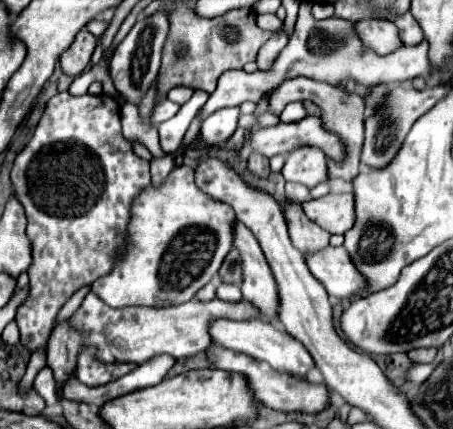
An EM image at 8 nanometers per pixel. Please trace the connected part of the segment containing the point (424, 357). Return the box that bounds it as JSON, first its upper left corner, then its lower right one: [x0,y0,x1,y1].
[407,349,437,363]

